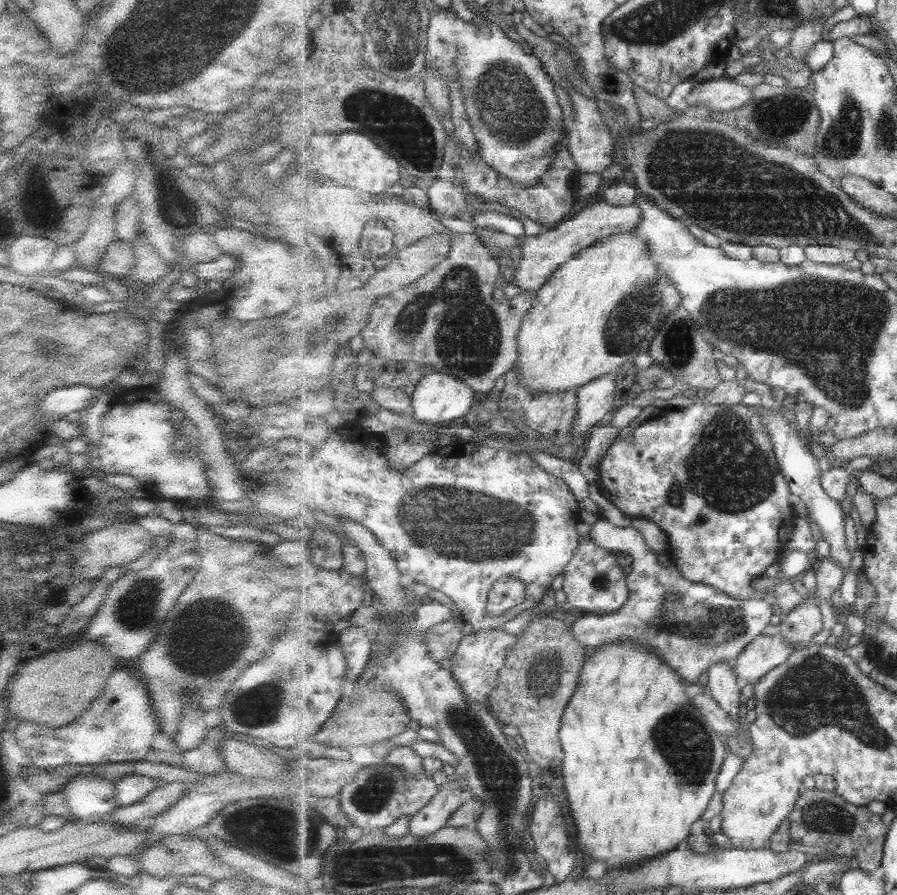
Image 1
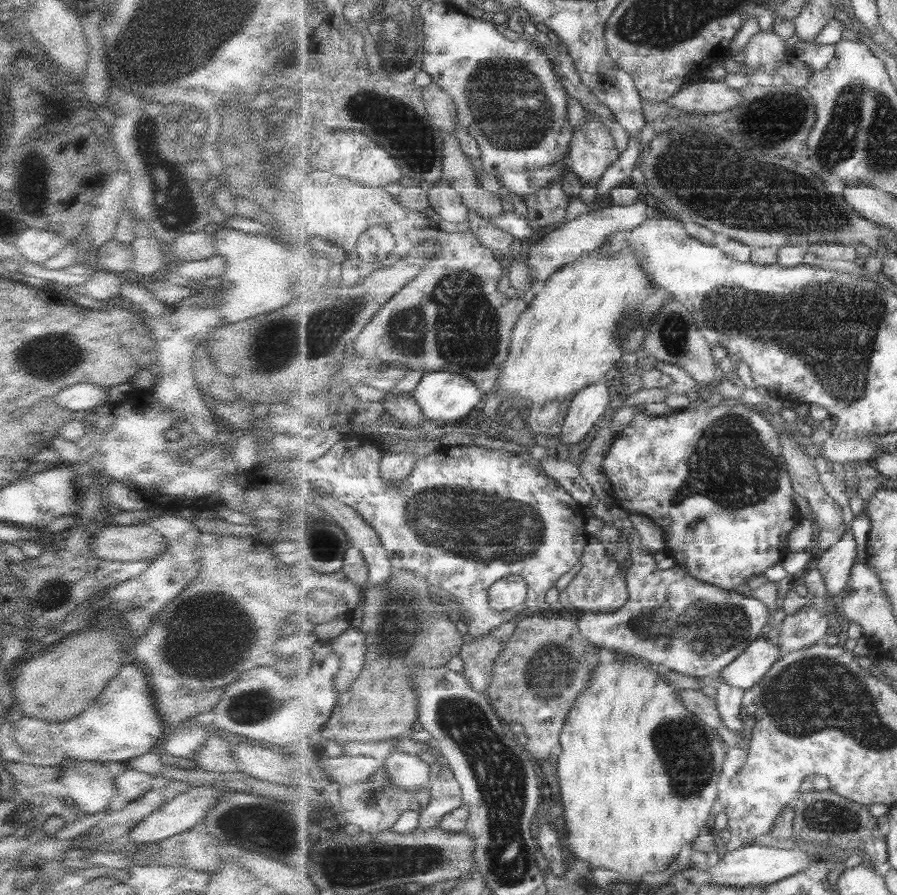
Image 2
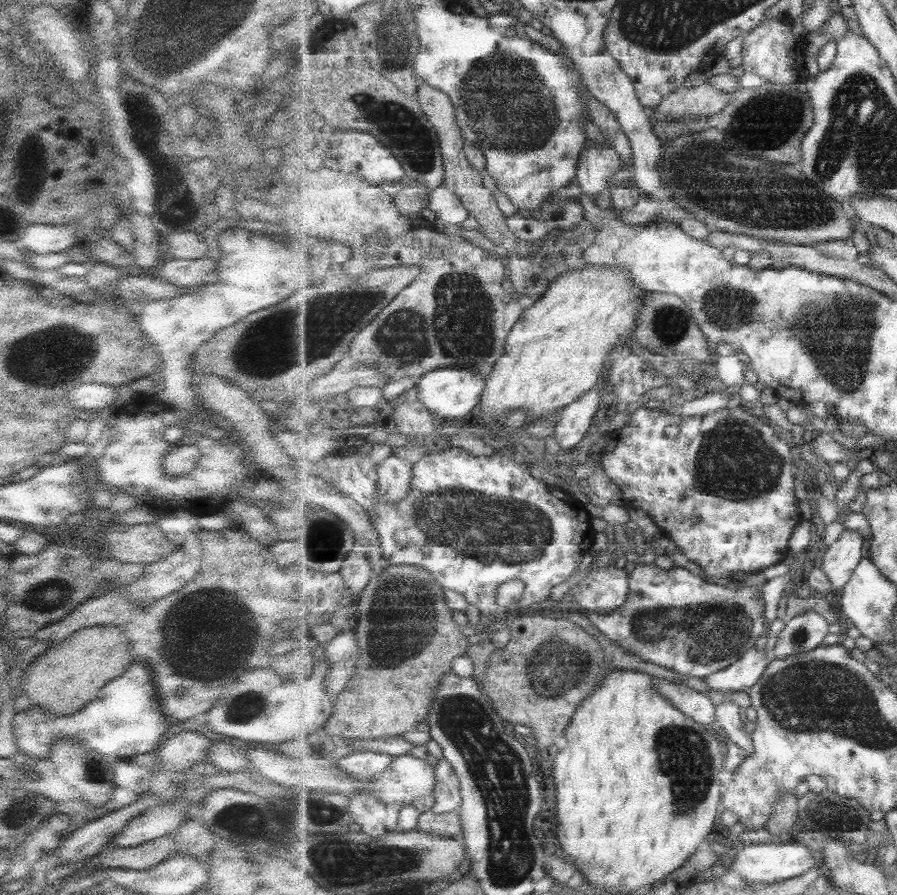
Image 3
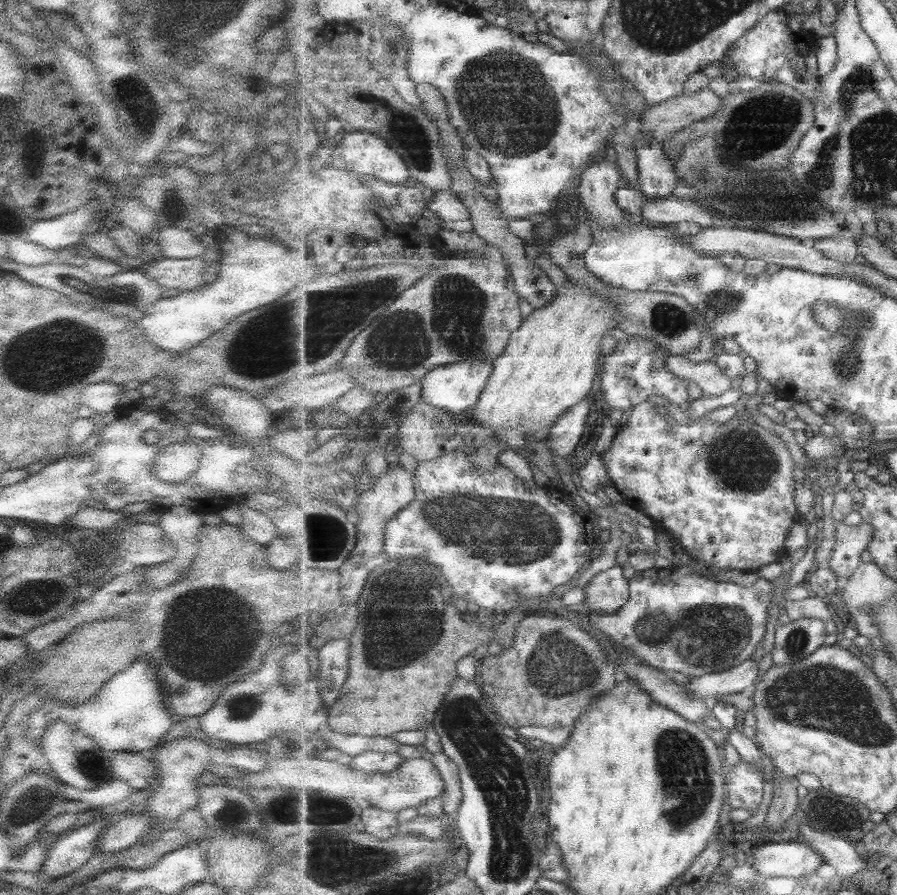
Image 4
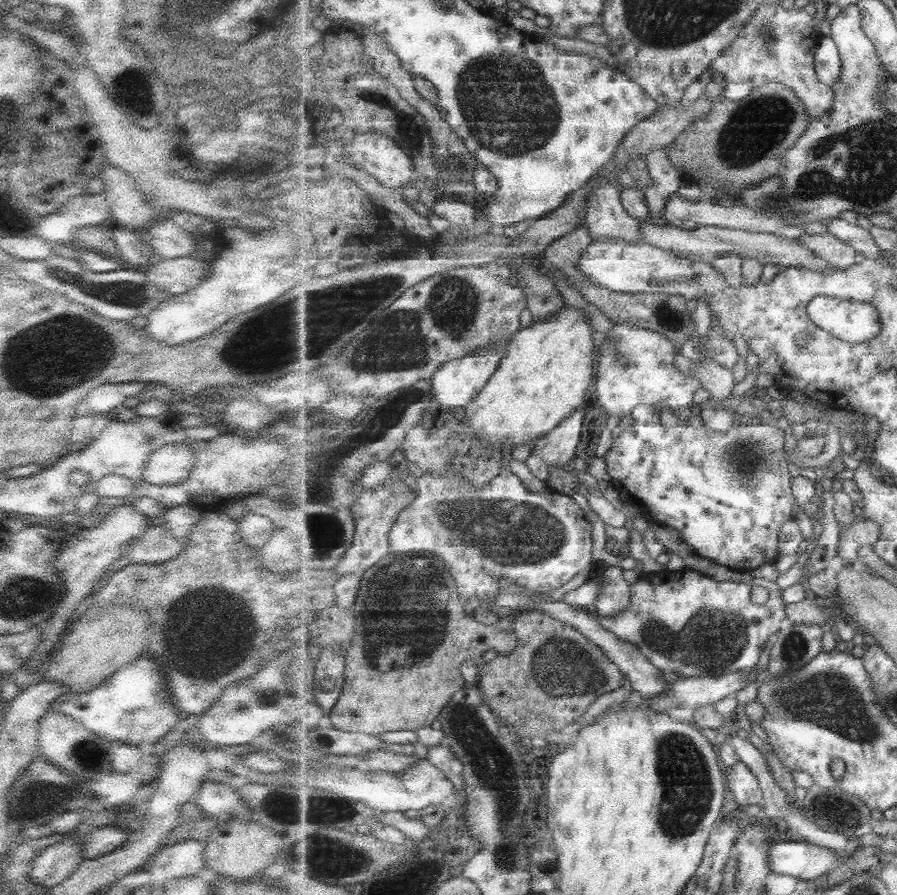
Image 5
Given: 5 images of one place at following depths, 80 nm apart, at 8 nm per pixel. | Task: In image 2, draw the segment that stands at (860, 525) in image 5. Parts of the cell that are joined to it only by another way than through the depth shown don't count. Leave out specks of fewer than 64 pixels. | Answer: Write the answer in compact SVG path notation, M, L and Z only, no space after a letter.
M847 531L834 546L831 546L820 556L816 566L823 575L829 596L843 595L850 581L852 568L857 562L857 542L855 542L855 536Z

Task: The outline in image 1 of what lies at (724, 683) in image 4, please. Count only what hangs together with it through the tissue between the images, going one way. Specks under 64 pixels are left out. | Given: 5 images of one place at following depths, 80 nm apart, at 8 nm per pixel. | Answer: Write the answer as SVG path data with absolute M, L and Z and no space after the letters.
M775 630L759 635L734 664L738 683L741 686L759 683L773 667L784 663L793 651L795 646Z

